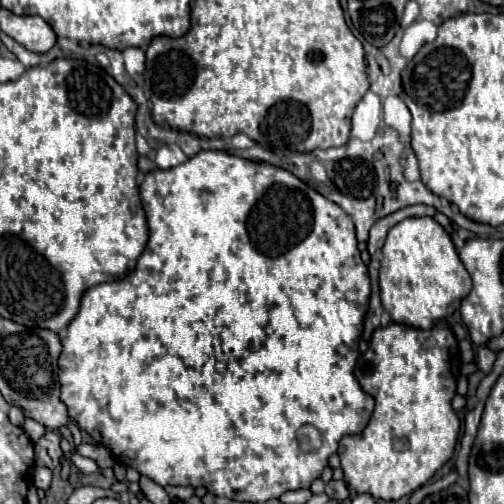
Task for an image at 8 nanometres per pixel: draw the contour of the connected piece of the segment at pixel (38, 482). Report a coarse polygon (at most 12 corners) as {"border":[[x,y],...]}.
{"border":[[36,466],[34,486],[48,490],[52,470]]}

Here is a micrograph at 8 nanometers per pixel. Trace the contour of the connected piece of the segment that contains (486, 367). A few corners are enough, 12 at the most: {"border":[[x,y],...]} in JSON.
{"border":[[478,348],[476,364],[488,374],[496,354],[488,348]]}

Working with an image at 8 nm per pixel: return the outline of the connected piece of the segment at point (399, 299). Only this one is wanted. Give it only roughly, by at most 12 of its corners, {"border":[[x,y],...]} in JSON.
{"border":[[430,216],[386,238],[380,298],[398,324],[428,330],[472,280]]}

